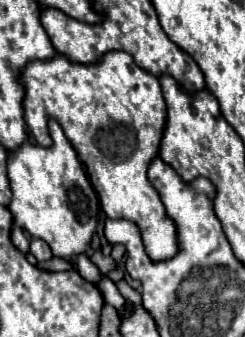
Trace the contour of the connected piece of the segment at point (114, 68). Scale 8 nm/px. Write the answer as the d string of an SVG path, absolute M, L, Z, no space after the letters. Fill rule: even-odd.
M108 52L98 64L76 64L66 56L56 54L52 60L34 60L26 66L20 82L26 88L24 96L24 120L30 128L30 134L40 146L52 146L52 138L48 132L48 120L54 118L64 128L68 140L76 152L80 152L80 160L88 170L88 176L98 192L102 210L108 218L114 220L130 220L140 228L142 244L152 262L164 262L178 254L178 236L176 224L166 214L166 208L148 180L148 166L158 156L160 140L166 126L166 102L160 92L160 82L152 74L144 72L136 66L130 54L126 52Z

